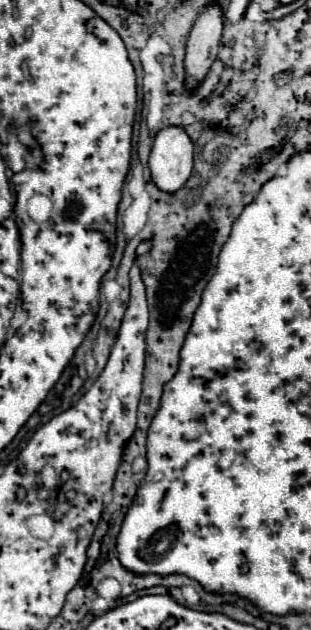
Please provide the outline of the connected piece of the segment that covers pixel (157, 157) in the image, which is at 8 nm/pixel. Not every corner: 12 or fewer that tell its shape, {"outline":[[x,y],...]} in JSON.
{"outline":[[161,129],[151,147],[153,183],[179,191],[193,171],[193,141]]}

